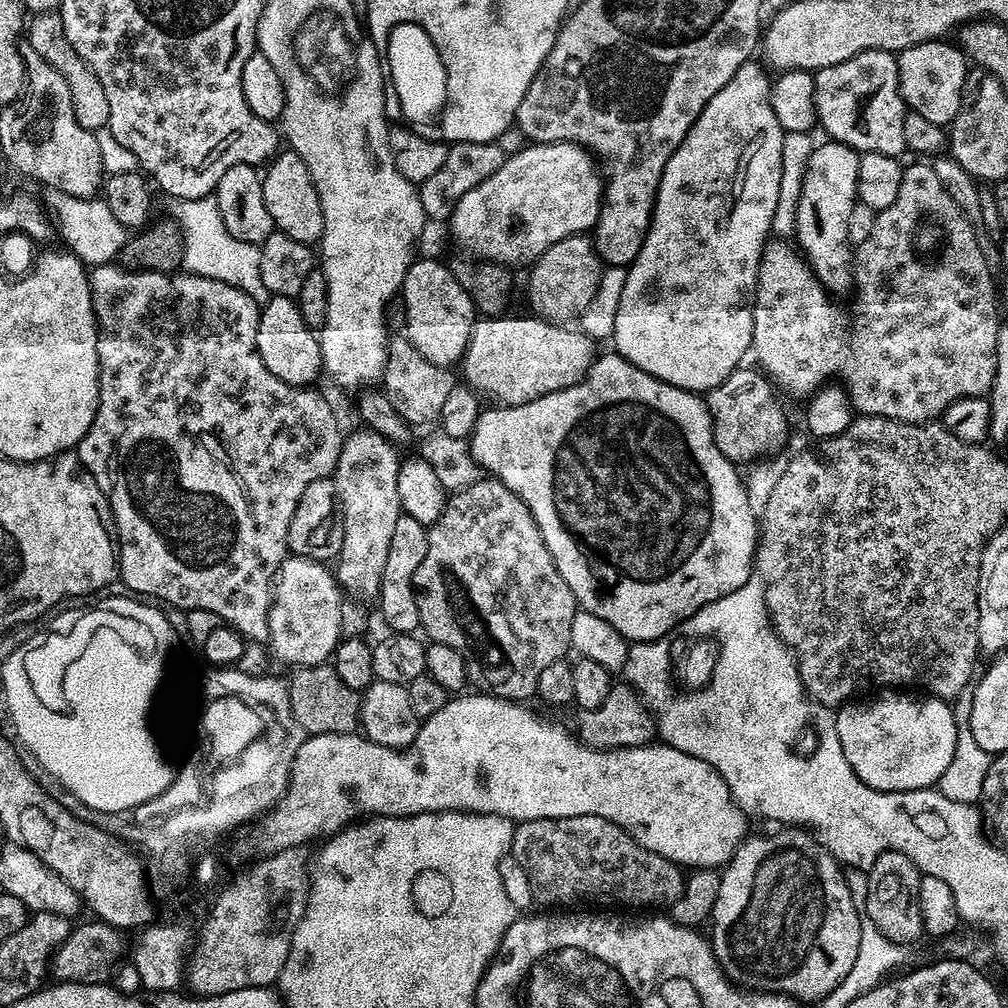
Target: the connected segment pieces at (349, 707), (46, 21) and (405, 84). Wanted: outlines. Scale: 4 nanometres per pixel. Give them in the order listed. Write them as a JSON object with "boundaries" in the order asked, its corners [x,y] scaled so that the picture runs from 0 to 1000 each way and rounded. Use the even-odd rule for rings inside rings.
{"boundaries":[[[[322,657],[308,663],[295,662],[290,672],[285,672],[287,700],[290,712],[306,728],[314,730],[320,726],[349,726],[354,721],[357,708],[357,690],[354,684],[343,681],[339,673],[330,665],[328,658]]],[[[59,11],[42,12],[33,15],[26,24],[26,43],[30,45],[62,77],[65,77],[65,85],[69,85],[69,97],[73,105],[73,117],[77,117],[77,125],[81,125],[86,131],[96,131],[98,127],[107,126],[109,117],[109,101],[105,101],[105,89],[101,89],[101,81],[97,81],[97,73],[81,62],[77,50],[69,46],[69,38],[65,38],[65,30],[62,26],[62,18]]],[[[396,24],[387,30],[385,47],[383,49],[383,75],[387,80],[387,91],[393,94],[393,103],[402,115],[404,122],[409,125],[421,125],[434,118],[439,112],[444,101],[444,74],[438,65],[438,58],[423,30],[414,24]]]]}

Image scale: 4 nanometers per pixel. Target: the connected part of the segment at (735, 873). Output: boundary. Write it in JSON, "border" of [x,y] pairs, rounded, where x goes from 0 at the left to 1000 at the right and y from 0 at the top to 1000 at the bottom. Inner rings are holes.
{"border":[[[782,819],[774,824],[778,825],[770,825],[767,829],[743,828],[734,834],[734,838],[726,846],[726,852],[717,858],[714,865],[712,891],[708,895],[704,910],[706,945],[710,948],[711,954],[714,955],[714,961],[716,961],[718,967],[722,969],[727,977],[733,978],[735,981],[747,984],[772,984],[776,988],[785,988],[791,994],[797,994],[797,992],[813,994],[839,970],[839,966],[843,965],[843,960],[847,957],[847,952],[851,947],[852,911],[854,907],[847,901],[833,854],[827,852],[817,842],[816,836],[805,824],[794,819]]]}

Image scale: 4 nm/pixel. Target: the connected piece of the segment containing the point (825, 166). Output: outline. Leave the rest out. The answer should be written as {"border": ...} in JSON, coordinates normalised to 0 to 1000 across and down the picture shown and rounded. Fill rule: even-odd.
{"border":[[[817,142],[821,143],[807,149],[802,168],[798,171],[798,184],[794,187],[794,203],[790,206],[790,234],[794,237],[792,246],[822,291],[844,291],[847,286],[847,246],[841,241],[841,221],[843,208],[851,200],[852,156],[849,148],[838,143]]]}

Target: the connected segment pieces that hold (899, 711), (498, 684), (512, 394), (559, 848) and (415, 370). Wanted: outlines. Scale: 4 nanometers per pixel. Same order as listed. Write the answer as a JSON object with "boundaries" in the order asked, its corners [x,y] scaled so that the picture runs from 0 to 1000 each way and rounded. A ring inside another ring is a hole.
{"boundaries":[[[[877,685],[870,694],[838,696],[832,699],[833,707],[827,711],[839,756],[843,756],[847,768],[859,780],[876,786],[932,779],[942,752],[946,752],[950,717],[944,707],[945,699],[924,688],[896,690],[893,687],[896,686]]],[[[475,474],[468,481],[462,482],[456,487],[449,487],[443,493],[438,510],[425,524],[425,541],[423,542],[423,554],[419,554],[419,562],[411,569],[409,582],[413,584],[413,596],[415,597],[415,609],[417,610],[417,623],[426,632],[424,633],[430,639],[446,641],[454,645],[461,653],[460,660],[464,666],[464,679],[469,684],[475,685],[480,688],[489,690],[498,690],[501,694],[510,694],[520,696],[532,690],[532,682],[534,681],[534,669],[546,661],[546,657],[561,654],[564,646],[567,634],[565,633],[565,617],[567,610],[573,606],[573,600],[565,581],[554,569],[550,562],[550,554],[546,546],[540,541],[538,530],[526,510],[526,506],[518,499],[515,492],[508,489],[504,483],[491,474]]],[[[508,313],[473,316],[458,358],[463,384],[503,403],[521,401],[578,377],[593,349],[588,334],[567,323]]],[[[563,810],[562,812],[538,812],[537,813],[517,813],[511,818],[508,827],[508,840],[506,847],[514,851],[518,863],[522,863],[522,871],[526,871],[526,883],[529,894],[535,897],[567,897],[570,893],[588,893],[591,897],[624,897],[627,903],[651,903],[654,897],[665,899],[677,887],[679,882],[680,866],[666,853],[657,851],[638,839],[628,831],[626,825],[617,823],[609,815],[605,815],[596,810]]],[[[393,333],[386,338],[384,363],[379,374],[379,387],[396,409],[396,413],[407,423],[415,425],[417,421],[432,420],[438,409],[443,392],[452,384],[448,369],[435,365],[419,355],[404,334]],[[381,381],[381,382],[380,382]]]]}

